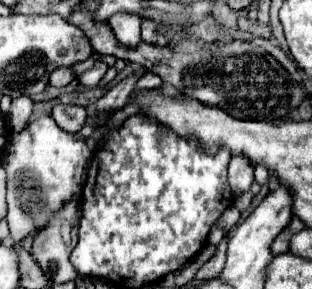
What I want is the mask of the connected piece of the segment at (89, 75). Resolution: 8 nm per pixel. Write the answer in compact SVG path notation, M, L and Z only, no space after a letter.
M96 62L90 70L86 70L86 72L78 78L78 82L84 84L84 86L96 86L96 84L104 78L106 70L108 70L108 66L106 66L104 62Z

